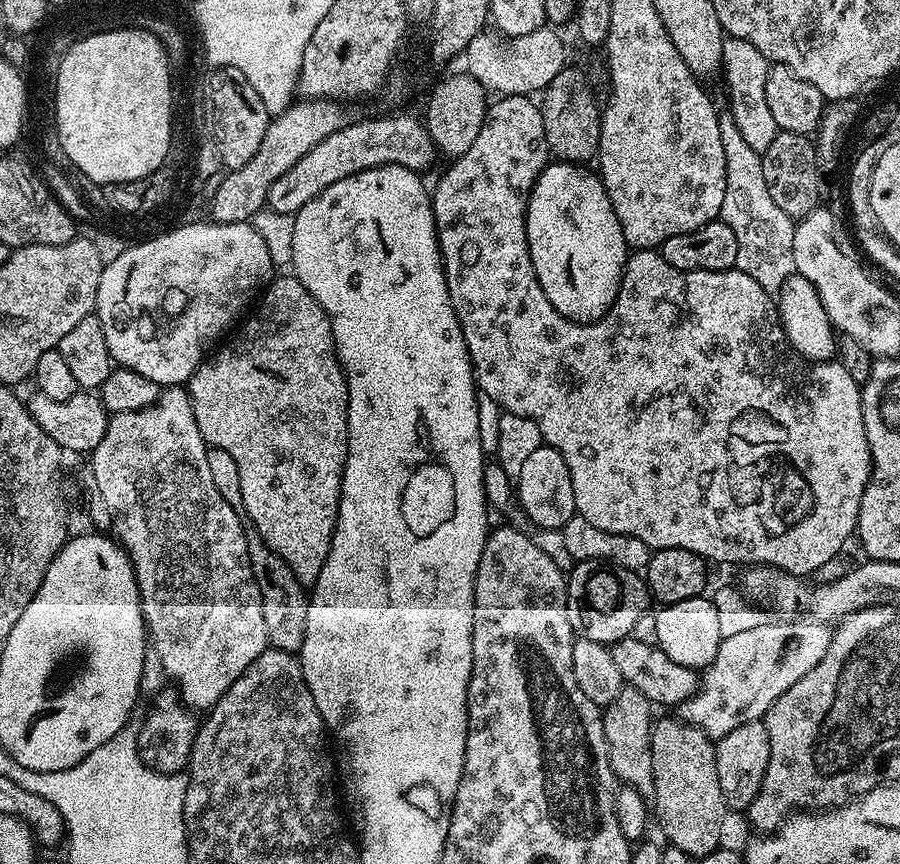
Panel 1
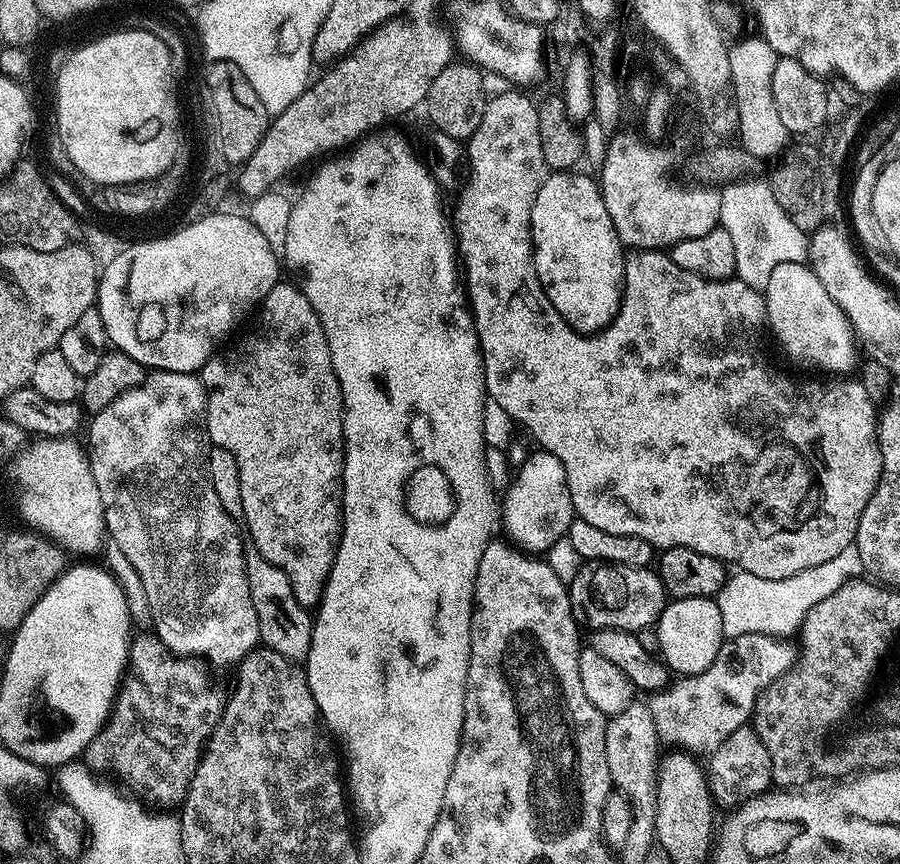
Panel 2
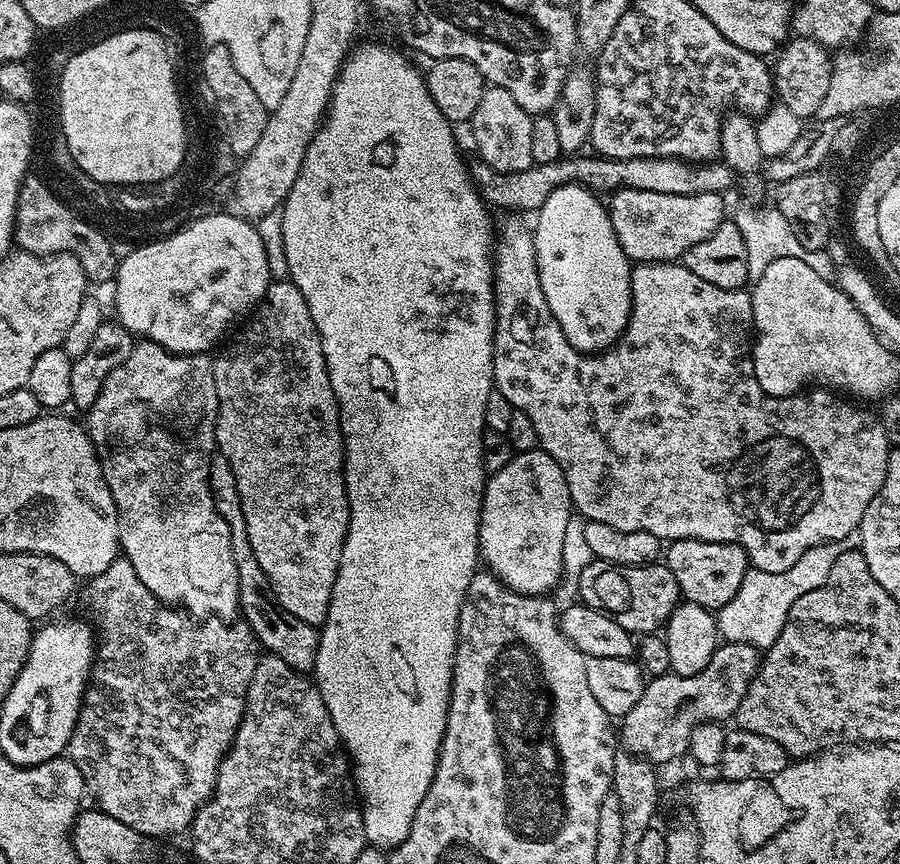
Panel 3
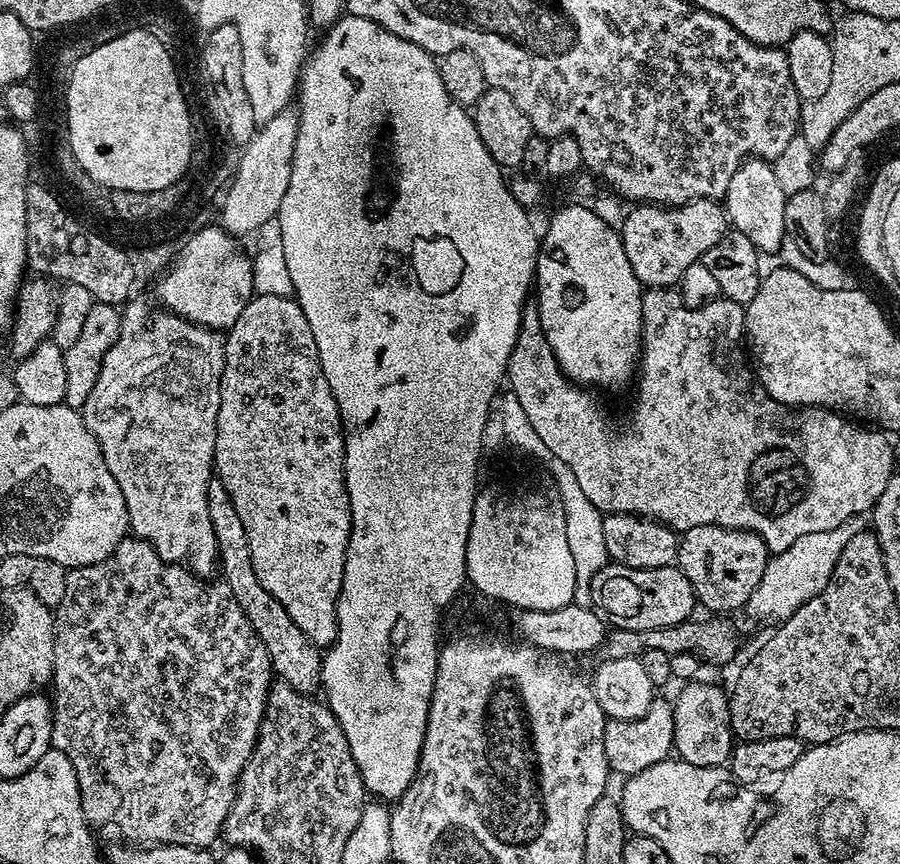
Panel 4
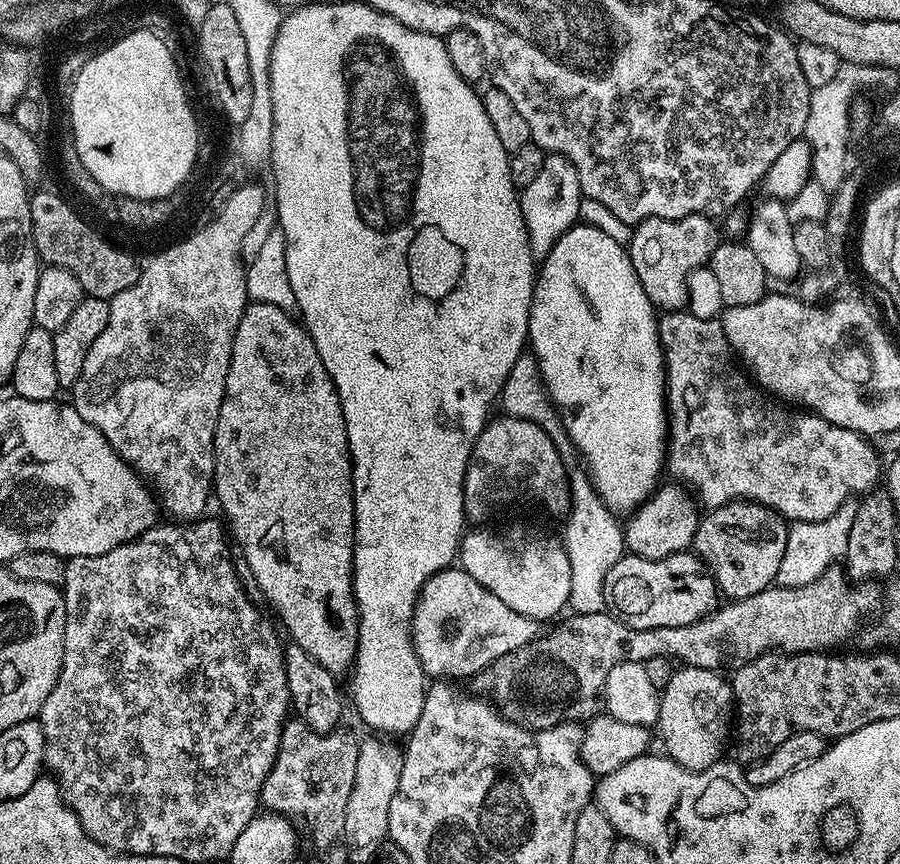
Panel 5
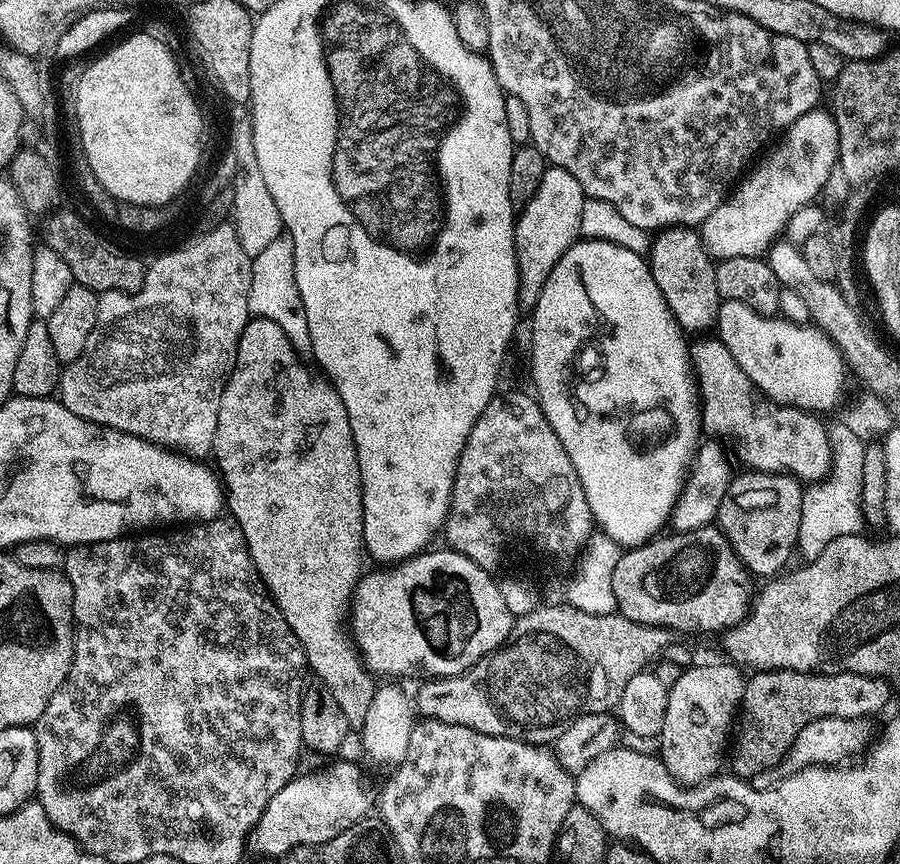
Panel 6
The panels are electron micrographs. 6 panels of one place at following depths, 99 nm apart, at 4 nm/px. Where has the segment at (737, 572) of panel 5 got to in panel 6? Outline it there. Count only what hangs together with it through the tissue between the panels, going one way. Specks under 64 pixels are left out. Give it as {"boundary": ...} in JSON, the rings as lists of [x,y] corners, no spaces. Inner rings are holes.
{"boundary":[[[751,470],[743,474],[737,475],[726,490],[715,523],[753,577],[772,578],[789,567],[788,559],[797,551],[804,492],[795,479],[784,474]]]}

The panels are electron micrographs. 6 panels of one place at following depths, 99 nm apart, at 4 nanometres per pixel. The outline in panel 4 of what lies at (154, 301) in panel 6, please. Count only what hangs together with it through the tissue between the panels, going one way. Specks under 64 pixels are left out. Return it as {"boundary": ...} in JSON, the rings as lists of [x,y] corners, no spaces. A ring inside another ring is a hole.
{"boundary":[[[295,111],[279,112],[270,122],[259,125],[252,141],[243,145],[240,165],[232,176],[232,185],[226,194],[225,206],[222,207],[219,223],[225,232],[231,232],[237,238],[255,234],[262,222],[273,219],[282,206],[282,197],[286,186],[290,186],[290,170],[294,158],[294,142],[298,116]],[[132,298],[120,313],[120,333],[102,362],[94,390],[86,398],[82,415],[96,435],[110,474],[126,498],[131,535],[145,540],[167,564],[191,566],[204,578],[218,564],[216,535],[210,526],[206,490],[214,479],[214,446],[220,409],[220,375],[224,369],[225,337],[219,331],[193,324],[175,312],[155,312]]]}

